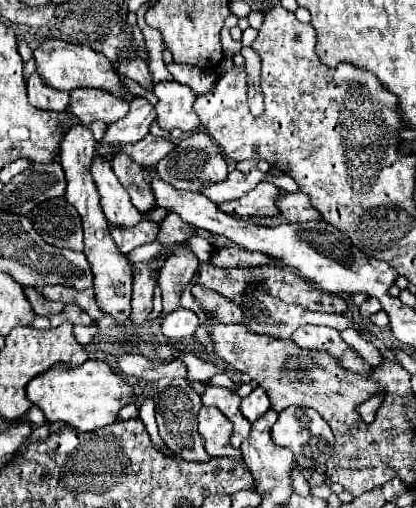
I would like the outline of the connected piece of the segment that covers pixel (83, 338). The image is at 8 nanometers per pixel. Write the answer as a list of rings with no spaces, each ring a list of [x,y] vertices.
[[[77,326],[77,328],[73,330],[73,336],[75,336],[75,340],[77,340],[81,346],[85,346],[85,344],[93,338],[93,334],[97,334],[97,326],[91,326],[91,328]]]

